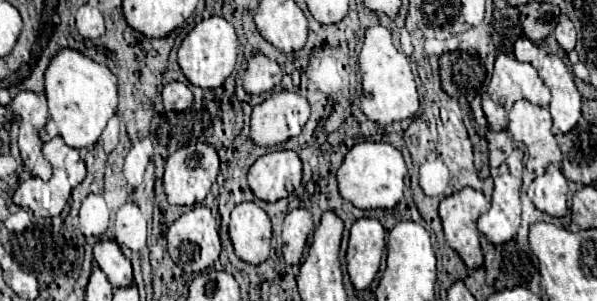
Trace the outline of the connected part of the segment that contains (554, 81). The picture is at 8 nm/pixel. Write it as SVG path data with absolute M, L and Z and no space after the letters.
M523 37L523 39L519 39L515 43L515 57L519 61L531 63L539 71L539 77L543 79L543 83L551 89L549 111L551 111L551 117L553 117L553 131L555 133L569 133L577 125L577 121L581 119L581 93L577 91L573 75L567 71L565 63L557 55L547 53L543 47L539 47L533 41L529 41L527 37Z

